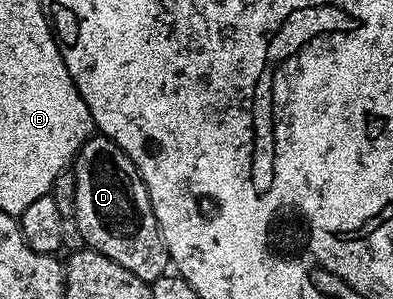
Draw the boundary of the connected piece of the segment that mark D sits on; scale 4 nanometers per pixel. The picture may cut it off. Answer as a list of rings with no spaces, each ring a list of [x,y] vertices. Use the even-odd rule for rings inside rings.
[[[92,136],[76,154],[75,224],[81,228],[84,243],[121,264],[125,272],[133,272],[142,282],[155,282],[168,273],[169,259],[165,240],[159,231],[157,216],[151,207],[151,197],[145,188],[139,169],[125,156],[113,140]]]

